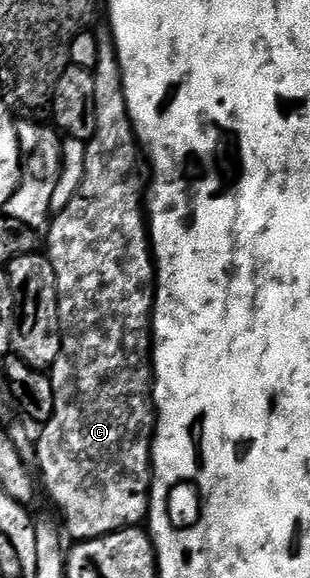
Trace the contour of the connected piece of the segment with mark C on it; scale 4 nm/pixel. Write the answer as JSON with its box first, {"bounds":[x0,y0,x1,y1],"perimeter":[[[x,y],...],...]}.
{"bounds":[36,36,156,542],"perimeter":[[[109,36],[98,37],[98,62],[92,72],[96,83],[96,135],[85,142],[83,181],[72,201],[53,214],[44,237],[45,256],[50,258],[56,271],[62,346],[60,355],[56,355],[56,363],[48,370],[52,391],[56,391],[56,411],[52,411],[52,419],[41,426],[42,434],[36,437],[36,469],[39,469],[44,493],[62,512],[61,524],[64,529],[66,524],[65,532],[70,532],[75,542],[91,541],[118,529],[138,527],[147,520],[152,476],[150,444],[154,441],[156,420],[152,364],[156,282],[144,208],[144,165],[124,99],[118,52]]]}

